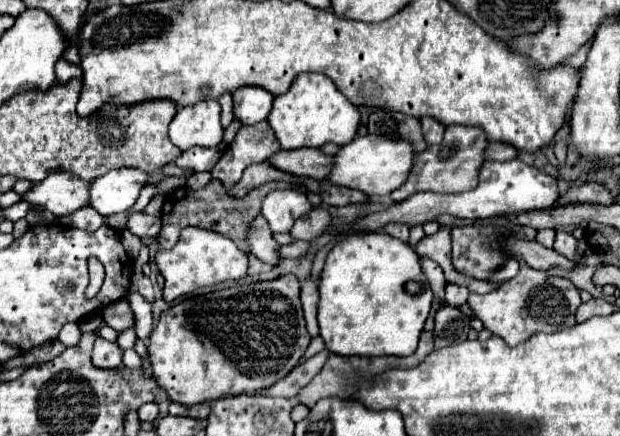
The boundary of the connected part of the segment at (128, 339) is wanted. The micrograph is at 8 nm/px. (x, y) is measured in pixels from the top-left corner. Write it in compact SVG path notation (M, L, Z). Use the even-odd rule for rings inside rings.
M128 328L124 332L118 335L117 342L118 345L123 349L132 349L135 345L137 336L133 328Z

